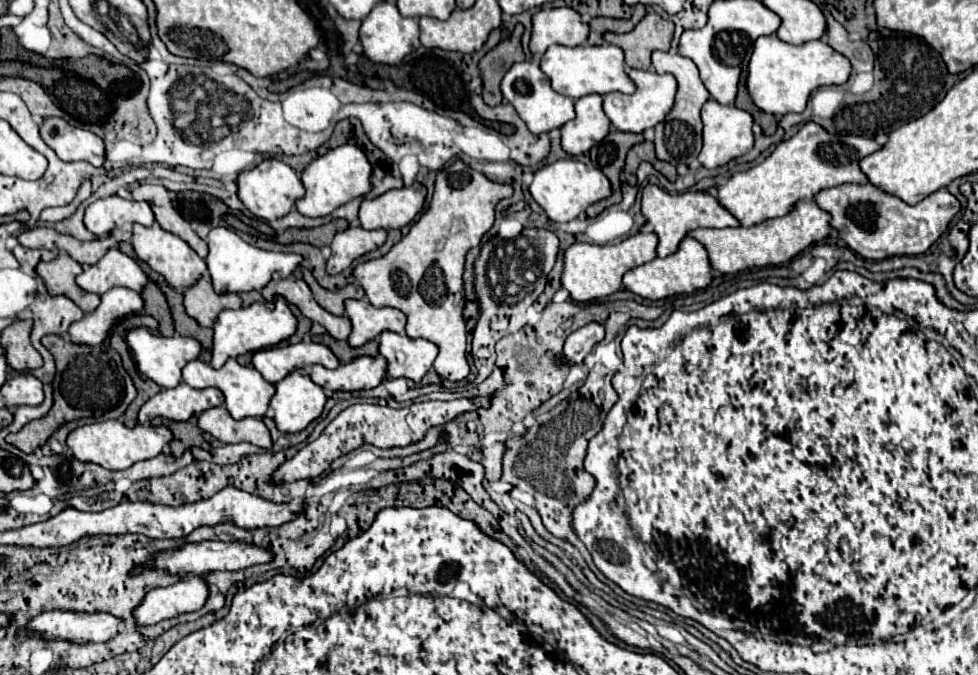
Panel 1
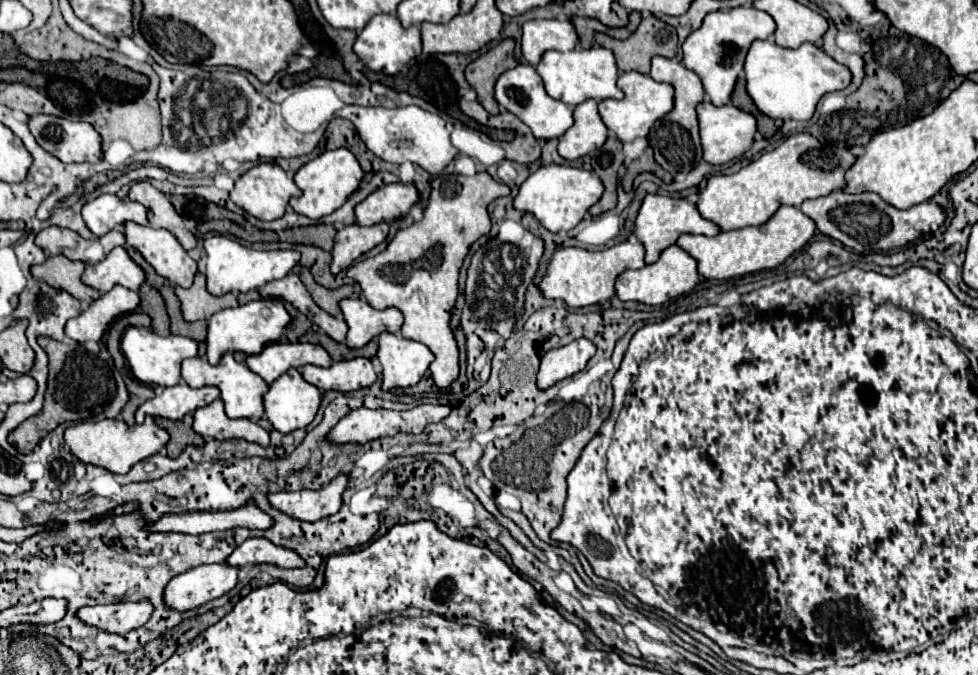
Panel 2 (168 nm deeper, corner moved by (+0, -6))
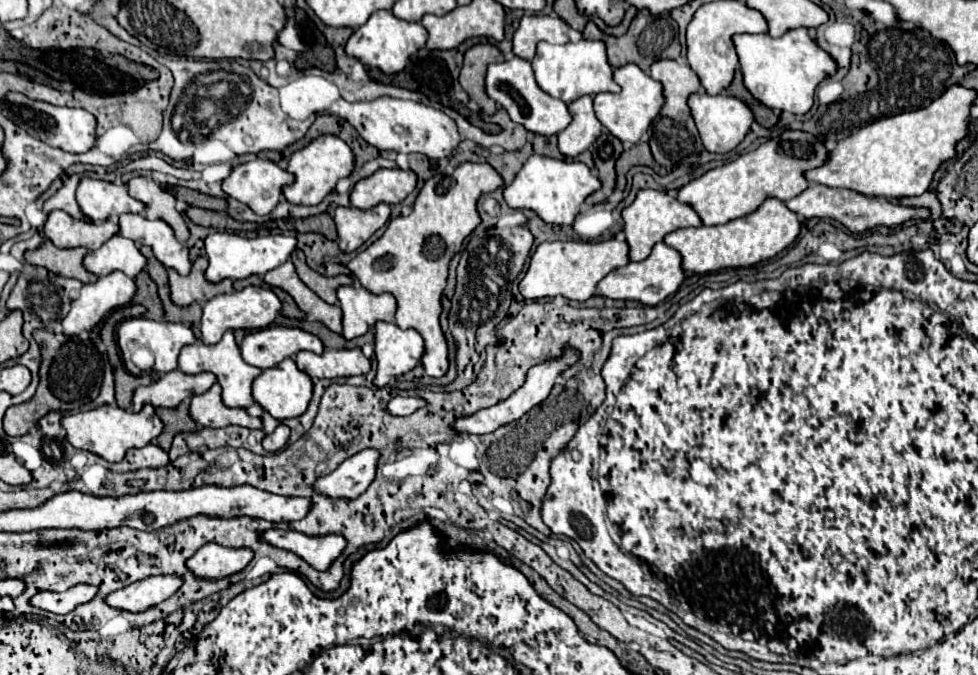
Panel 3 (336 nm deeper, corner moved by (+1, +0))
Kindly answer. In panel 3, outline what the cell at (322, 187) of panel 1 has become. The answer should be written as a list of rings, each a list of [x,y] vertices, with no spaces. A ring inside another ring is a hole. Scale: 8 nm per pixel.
[[[331,134],[317,136],[305,148],[301,148],[301,150],[297,150],[297,152],[291,154],[287,172],[291,172],[295,176],[295,182],[291,186],[283,188],[283,196],[291,204],[303,204],[303,206],[319,204],[329,192],[335,190],[335,184],[341,178],[347,178],[353,172],[353,168],[355,168],[353,160],[355,158],[353,158],[351,148],[341,138],[331,136]]]

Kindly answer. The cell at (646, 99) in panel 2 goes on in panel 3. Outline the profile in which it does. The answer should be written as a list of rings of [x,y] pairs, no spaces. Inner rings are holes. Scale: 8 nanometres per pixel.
[[[633,64],[615,68],[613,80],[621,86],[621,92],[619,94],[597,94],[593,98],[595,114],[597,114],[599,122],[621,142],[639,142],[663,106],[661,84],[655,82],[639,66],[633,66]]]

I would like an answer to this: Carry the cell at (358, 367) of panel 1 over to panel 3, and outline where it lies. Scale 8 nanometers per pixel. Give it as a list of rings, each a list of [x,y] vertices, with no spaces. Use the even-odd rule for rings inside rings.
[[[359,348],[353,350],[325,350],[323,354],[313,354],[307,350],[297,352],[295,364],[299,370],[311,378],[343,378],[359,376],[371,370],[369,358]]]

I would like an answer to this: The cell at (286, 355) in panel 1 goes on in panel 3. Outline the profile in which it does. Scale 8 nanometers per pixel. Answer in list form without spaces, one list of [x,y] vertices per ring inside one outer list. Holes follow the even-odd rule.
[[[267,326],[247,332],[241,342],[243,360],[261,370],[277,366],[283,358],[293,358],[299,350],[321,354],[323,342],[311,332],[285,326]]]

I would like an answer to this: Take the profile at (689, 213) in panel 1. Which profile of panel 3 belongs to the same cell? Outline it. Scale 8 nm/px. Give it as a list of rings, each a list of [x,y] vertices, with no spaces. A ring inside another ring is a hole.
[[[651,188],[639,190],[635,200],[621,210],[621,218],[625,224],[623,226],[625,240],[629,244],[629,260],[633,262],[645,260],[651,254],[651,248],[657,242],[661,242],[669,232],[675,232],[679,228],[689,228],[689,226],[701,226],[701,220],[691,206],[681,204],[677,198],[671,198],[665,192],[657,192]]]

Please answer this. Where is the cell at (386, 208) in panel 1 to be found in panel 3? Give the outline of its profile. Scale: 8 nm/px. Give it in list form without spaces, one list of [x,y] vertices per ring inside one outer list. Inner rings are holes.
[[[381,168],[353,186],[351,206],[361,210],[369,210],[379,202],[393,206],[405,200],[415,190],[415,182],[417,182],[417,174],[413,170]]]

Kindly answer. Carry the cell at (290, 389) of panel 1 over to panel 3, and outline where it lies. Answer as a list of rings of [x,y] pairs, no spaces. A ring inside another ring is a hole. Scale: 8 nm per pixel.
[[[293,358],[281,360],[277,366],[263,370],[261,376],[257,376],[253,380],[253,398],[255,398],[255,402],[277,420],[301,416],[307,410],[307,404],[311,400],[311,392],[313,392],[311,378],[295,366]]]

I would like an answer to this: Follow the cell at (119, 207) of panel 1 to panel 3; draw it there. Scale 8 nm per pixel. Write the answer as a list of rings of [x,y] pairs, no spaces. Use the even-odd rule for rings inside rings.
[[[81,178],[77,186],[77,202],[91,222],[115,220],[125,212],[139,214],[145,204],[131,198],[123,182],[105,182],[95,178]]]

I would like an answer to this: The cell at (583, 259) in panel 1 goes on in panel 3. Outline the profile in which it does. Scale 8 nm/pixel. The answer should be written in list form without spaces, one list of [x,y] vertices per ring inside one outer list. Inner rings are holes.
[[[611,238],[603,242],[543,242],[535,248],[525,278],[519,282],[519,292],[527,300],[565,296],[569,300],[583,302],[595,296],[595,286],[611,270],[621,268],[629,262],[629,246],[621,238]]]

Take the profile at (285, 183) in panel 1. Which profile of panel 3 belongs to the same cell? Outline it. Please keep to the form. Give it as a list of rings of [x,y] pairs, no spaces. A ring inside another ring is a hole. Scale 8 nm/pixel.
[[[251,160],[239,164],[223,180],[223,192],[247,204],[255,214],[269,214],[281,200],[283,186],[293,184],[293,176],[271,160]]]

